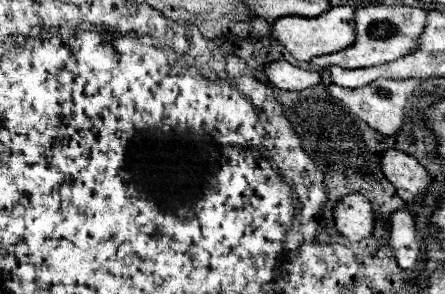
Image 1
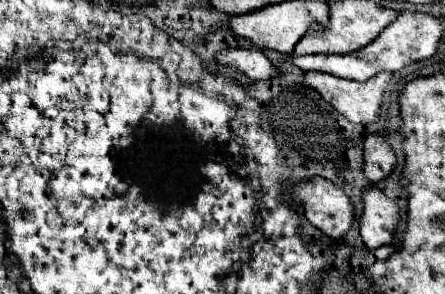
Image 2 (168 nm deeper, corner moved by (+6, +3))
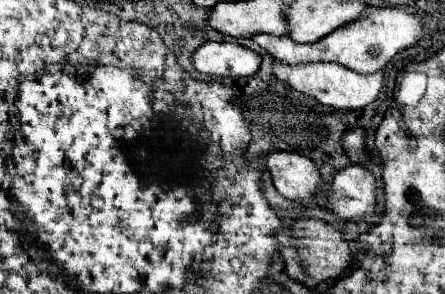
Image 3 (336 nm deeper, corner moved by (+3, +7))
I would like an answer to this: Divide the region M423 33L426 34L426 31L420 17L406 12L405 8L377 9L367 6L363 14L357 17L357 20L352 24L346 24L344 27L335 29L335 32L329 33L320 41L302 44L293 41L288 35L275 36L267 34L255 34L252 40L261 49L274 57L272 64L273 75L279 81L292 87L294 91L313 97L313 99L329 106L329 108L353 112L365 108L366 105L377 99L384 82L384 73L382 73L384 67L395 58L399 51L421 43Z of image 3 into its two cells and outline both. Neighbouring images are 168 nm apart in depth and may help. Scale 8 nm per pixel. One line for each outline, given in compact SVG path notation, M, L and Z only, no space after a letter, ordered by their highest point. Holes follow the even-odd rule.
M368 7L364 9L363 14L360 17L357 17L357 20L352 22L352 24L346 24L344 27L335 29L335 32L329 33L328 36L323 37L320 41L315 41L309 44L297 43L288 37L288 35L267 35L267 34L255 34L252 40L264 49L267 53L274 57L274 60L286 65L303 65L307 63L317 63L317 62L331 62L338 63L346 69L352 69L356 73L361 74L371 74L376 71L382 71L390 61L395 58L395 55L399 51L402 51L405 48L414 46L417 43L421 43L421 37L423 33L426 34L424 25L420 17L415 14L406 12L405 8L401 7L392 7L392 8L375 8Z
M273 60L273 75L294 91L309 95L323 105L329 108L341 111L353 112L365 108L366 105L374 102L380 95L380 89L384 80L384 73L376 71L371 74L356 73L352 69L346 69L338 63L317 62L303 65L286 65L279 61Z

